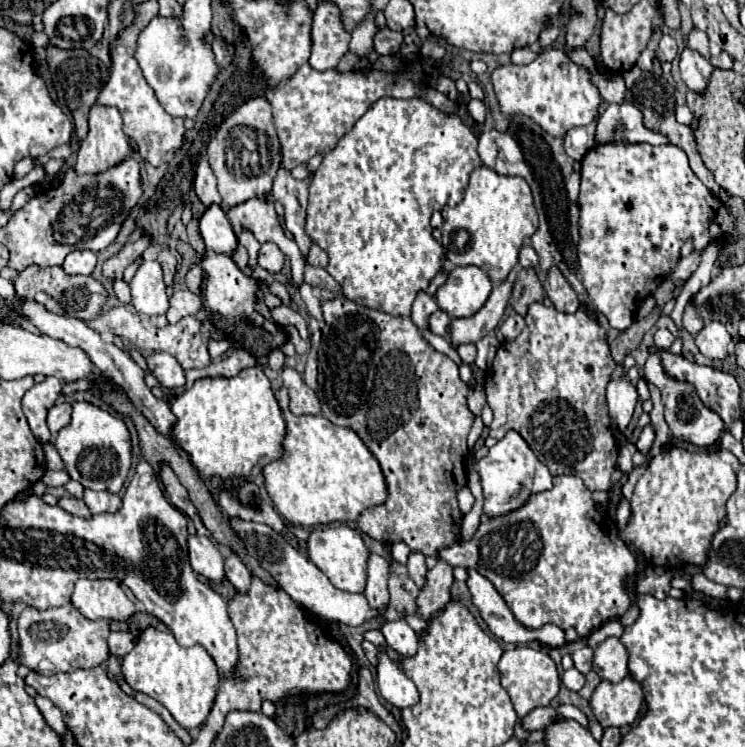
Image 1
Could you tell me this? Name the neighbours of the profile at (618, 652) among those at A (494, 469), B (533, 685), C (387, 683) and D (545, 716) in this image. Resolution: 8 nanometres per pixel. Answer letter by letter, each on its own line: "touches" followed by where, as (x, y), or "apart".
A: apart
B: apart
C: apart
D: apart

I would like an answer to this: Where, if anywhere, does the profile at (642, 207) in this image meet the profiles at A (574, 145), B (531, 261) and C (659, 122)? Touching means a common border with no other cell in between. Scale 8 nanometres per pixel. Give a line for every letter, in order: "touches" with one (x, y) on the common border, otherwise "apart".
A: touches (587, 152)
B: apart
C: touches (693, 170)

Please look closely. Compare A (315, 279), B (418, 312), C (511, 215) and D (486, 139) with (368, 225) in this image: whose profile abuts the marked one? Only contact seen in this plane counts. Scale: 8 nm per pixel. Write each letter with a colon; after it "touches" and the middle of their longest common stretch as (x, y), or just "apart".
A: touches (336, 280)
B: touches (415, 297)
C: touches (464, 191)
D: touches (477, 150)

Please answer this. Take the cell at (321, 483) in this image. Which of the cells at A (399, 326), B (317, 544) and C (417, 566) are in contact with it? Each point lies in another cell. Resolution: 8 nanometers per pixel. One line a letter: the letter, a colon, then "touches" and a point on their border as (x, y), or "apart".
A: touches (373, 457)
B: touches (332, 524)
C: apart

